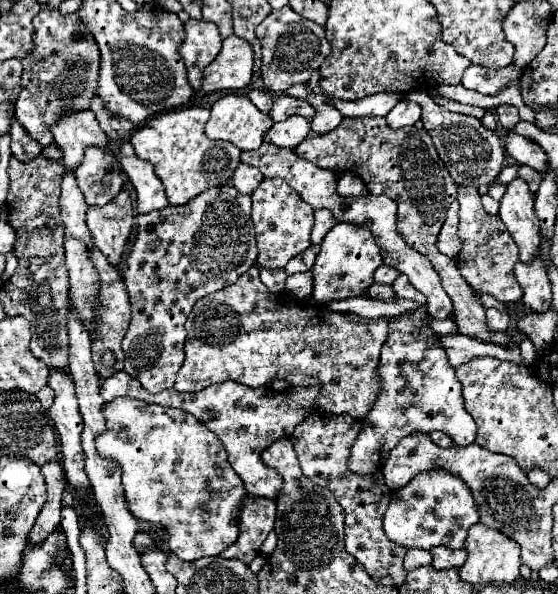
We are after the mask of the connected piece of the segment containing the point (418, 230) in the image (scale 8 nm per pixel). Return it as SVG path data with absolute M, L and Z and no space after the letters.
M343 118L341 124L323 136L307 136L297 148L297 154L329 170L351 170L355 172L371 194L385 194L397 202L397 230L403 240L425 254L441 276L443 288L453 300L455 318L459 322L459 332L487 338L487 342L507 342L505 334L487 334L483 326L483 306L465 278L459 274L455 260L441 254L437 244L439 230L445 222L447 210L453 200L457 200L457 184L447 174L431 136L415 126L403 130L391 130L385 118Z

